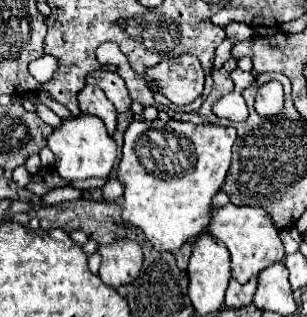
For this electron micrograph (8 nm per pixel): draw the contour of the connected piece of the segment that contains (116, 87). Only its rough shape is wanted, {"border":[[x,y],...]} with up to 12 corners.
{"border":[[94,70],[86,84],[102,82],[116,110],[128,112],[132,100],[116,72]]}

